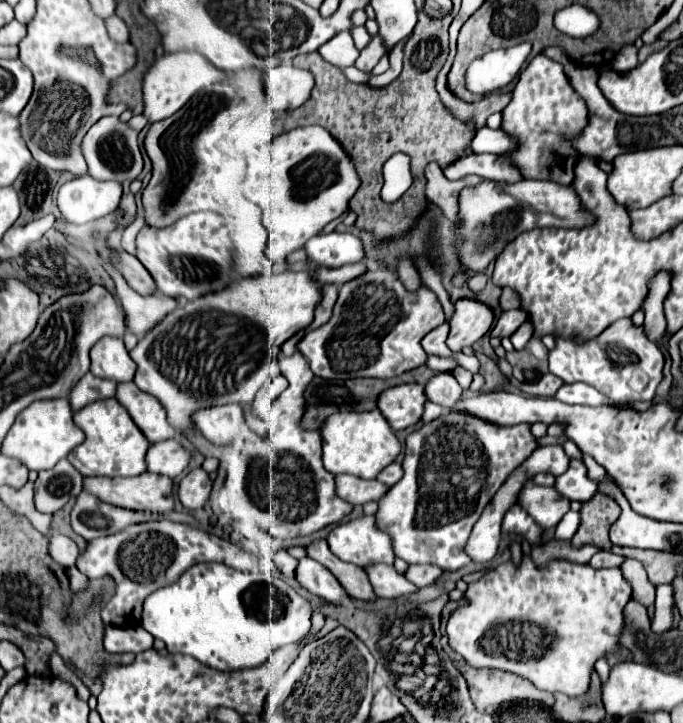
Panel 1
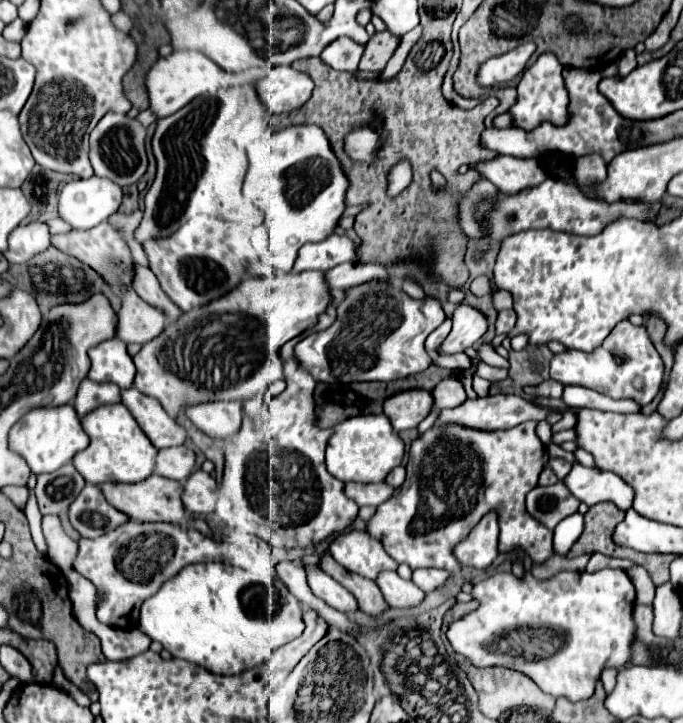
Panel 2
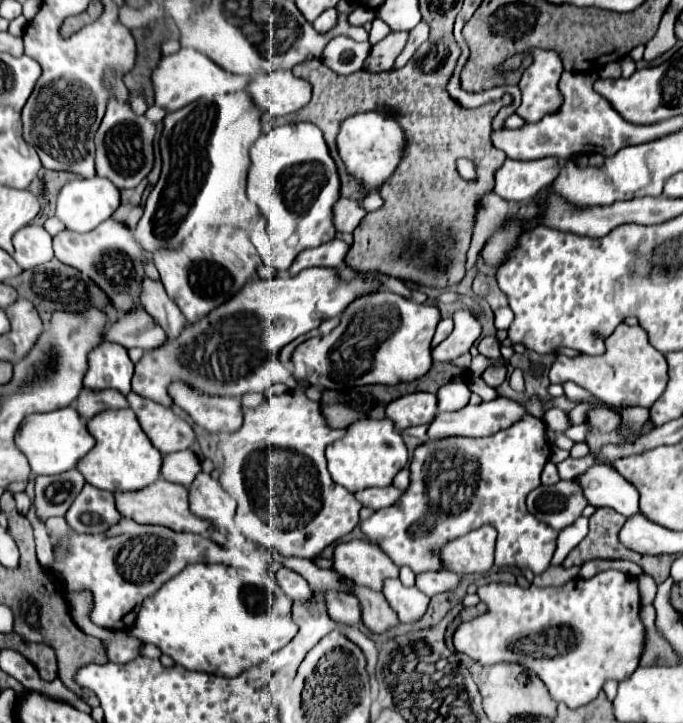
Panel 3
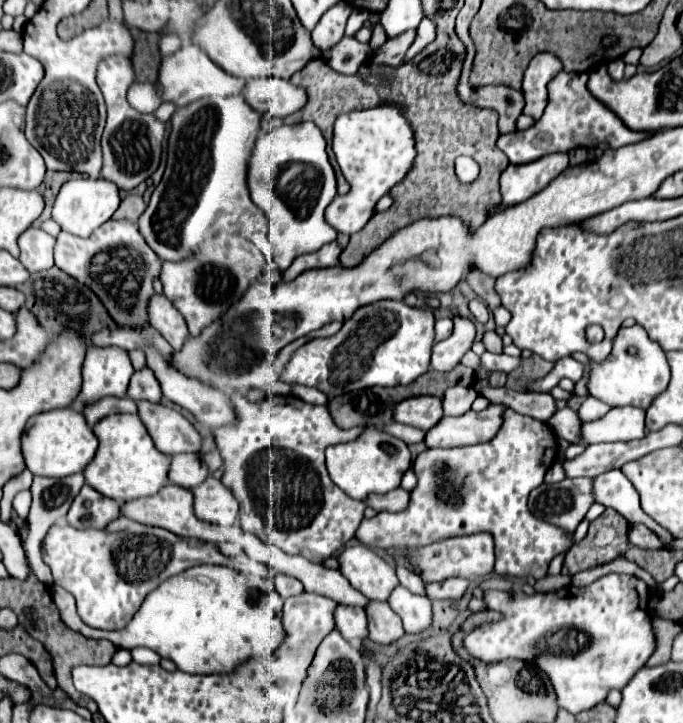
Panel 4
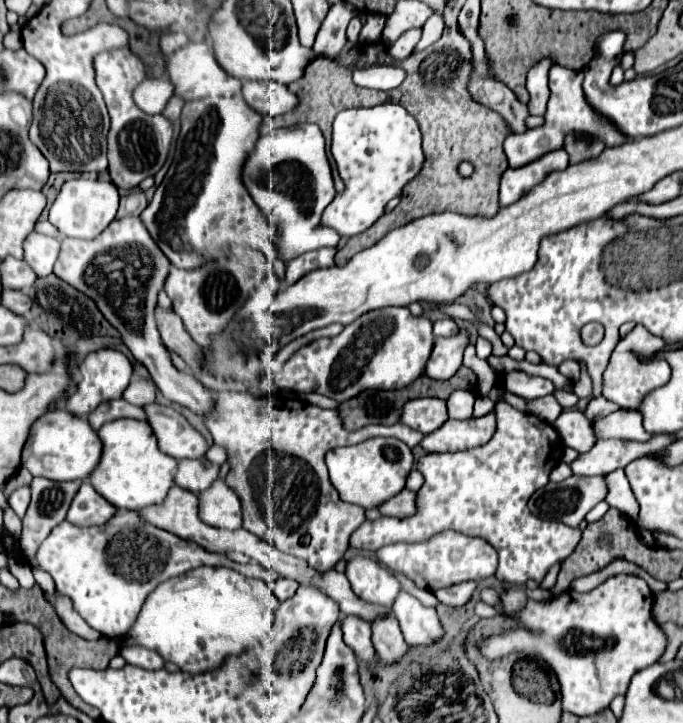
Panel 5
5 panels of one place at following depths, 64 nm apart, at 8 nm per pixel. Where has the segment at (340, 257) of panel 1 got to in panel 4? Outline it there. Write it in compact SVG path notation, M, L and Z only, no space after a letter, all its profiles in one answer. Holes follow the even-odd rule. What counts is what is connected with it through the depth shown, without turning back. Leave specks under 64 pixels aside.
M330 242L330 244L322 246L322 250L316 250L316 252L310 252L310 254L302 254L290 264L290 268L284 270L284 280L292 282L298 274L302 274L306 270L312 270L312 268L336 266L340 252L342 252L342 248L338 246L338 242Z

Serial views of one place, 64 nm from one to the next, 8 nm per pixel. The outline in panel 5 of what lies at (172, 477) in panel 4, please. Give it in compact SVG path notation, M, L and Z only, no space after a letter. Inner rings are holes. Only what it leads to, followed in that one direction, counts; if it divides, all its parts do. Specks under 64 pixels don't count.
M206 458L200 460L180 460L178 462L178 470L174 476L174 482L184 488L190 490L194 494L208 490L220 476L220 466L208 462Z

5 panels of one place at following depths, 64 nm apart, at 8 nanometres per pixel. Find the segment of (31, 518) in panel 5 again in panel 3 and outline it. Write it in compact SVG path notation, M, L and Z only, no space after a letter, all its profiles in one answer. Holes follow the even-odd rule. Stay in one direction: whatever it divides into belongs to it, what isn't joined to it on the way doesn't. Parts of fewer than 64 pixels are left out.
M76 468L58 476L38 476L34 480L36 518L46 522L52 516L64 516L84 484L86 480Z

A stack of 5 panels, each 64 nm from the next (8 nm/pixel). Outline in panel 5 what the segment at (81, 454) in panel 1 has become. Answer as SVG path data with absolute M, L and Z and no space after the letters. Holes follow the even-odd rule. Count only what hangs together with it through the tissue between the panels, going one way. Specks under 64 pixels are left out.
M124 418L124 422L110 422L98 432L102 438L102 462L90 482L110 504L122 510L142 510L146 506L162 504L168 490L174 486L174 472L178 460L166 456L158 448L158 440L148 422L134 422Z

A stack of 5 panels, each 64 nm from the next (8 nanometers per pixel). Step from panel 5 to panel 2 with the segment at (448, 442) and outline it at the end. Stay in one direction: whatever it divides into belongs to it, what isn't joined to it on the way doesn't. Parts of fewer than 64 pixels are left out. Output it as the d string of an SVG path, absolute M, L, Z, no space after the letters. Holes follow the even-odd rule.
M496 394L496 396L488 396L488 398L476 398L476 400L466 400L462 406L454 408L454 410L440 410L436 424L456 424L462 428L470 428L470 430L484 430L484 432L494 432L494 430L504 430L504 428L512 428L518 426L526 420L544 420L546 414L550 410L536 406L532 402L526 402L520 396L508 396L508 394Z

